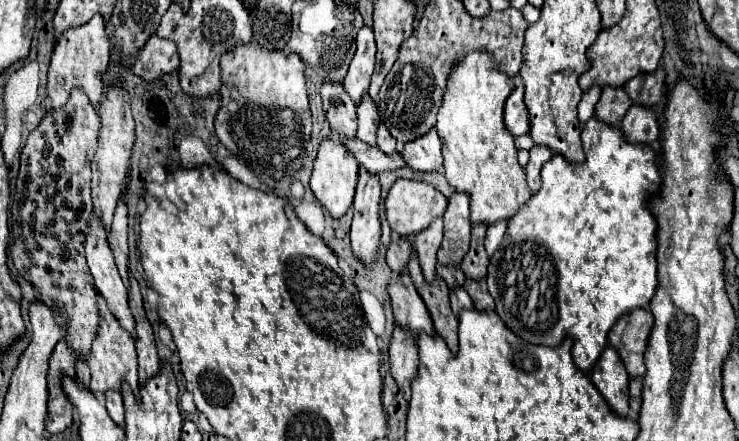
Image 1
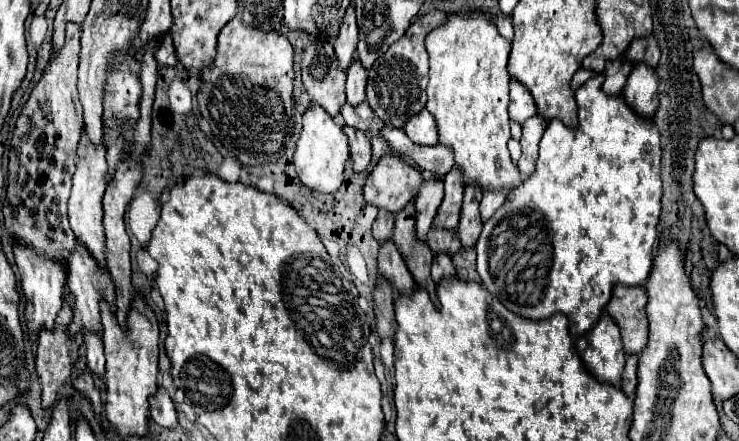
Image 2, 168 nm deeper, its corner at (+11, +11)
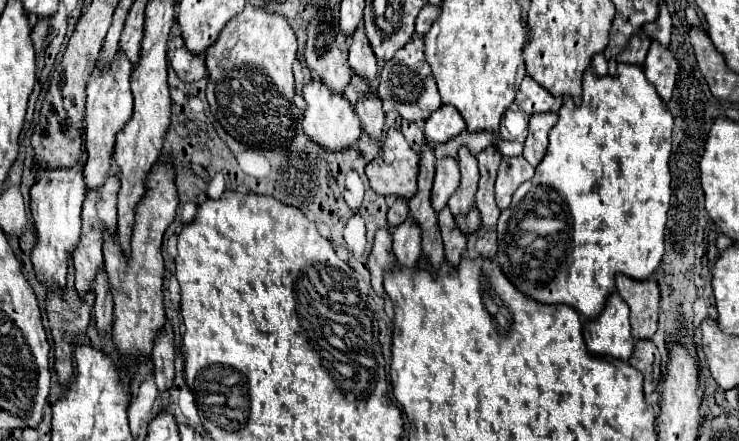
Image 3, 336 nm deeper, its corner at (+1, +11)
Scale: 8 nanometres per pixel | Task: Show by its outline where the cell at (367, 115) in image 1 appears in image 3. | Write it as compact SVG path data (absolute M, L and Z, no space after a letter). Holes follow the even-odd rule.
M358 27L358 31L352 37L352 45L350 45L350 67L354 71L354 75L372 81L378 73L378 65L376 65L376 57L374 51L370 49L370 43L366 41L366 33L362 27Z

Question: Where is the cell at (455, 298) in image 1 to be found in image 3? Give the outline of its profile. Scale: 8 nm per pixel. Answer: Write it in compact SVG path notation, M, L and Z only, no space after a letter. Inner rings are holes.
M442 209L442 213L438 215L438 225L440 225L440 233L442 233L442 241L444 241L444 255L446 261L452 267L458 267L462 257L464 257L464 249L466 249L466 237L458 231L454 217L448 209Z

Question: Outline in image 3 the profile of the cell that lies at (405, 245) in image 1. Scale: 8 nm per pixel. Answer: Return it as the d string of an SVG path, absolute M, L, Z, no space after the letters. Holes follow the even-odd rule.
M396 199L388 211L388 225L398 227L408 219L408 205L404 199Z

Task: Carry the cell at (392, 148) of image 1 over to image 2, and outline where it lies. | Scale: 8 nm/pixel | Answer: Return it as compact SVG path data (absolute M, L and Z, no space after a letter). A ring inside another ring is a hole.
M348 101L342 105L340 109L342 121L354 129L364 129L364 133L370 129L370 121L372 121L372 109L366 101L362 101L360 105L348 105Z

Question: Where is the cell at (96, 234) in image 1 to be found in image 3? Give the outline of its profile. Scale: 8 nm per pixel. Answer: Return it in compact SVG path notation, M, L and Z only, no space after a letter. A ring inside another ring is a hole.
M120 53L114 57L114 65L110 65L110 73L102 73L102 69L98 69L98 63L96 63L96 69L90 77L90 83L86 87L86 141L84 141L84 149L86 149L86 165L84 165L84 183L86 183L86 191L96 191L100 189L106 179L108 179L108 173L110 173L110 161L112 161L112 151L114 151L114 145L116 145L116 135L118 131L130 121L132 117L132 91L130 91L130 63L126 61L126 57L122 57Z

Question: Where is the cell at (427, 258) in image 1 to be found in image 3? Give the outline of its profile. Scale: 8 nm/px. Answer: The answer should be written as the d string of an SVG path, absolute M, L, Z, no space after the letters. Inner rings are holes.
M452 157L436 161L436 177L432 187L432 207L436 213L440 213L446 207L450 195L458 189L458 183L460 183L458 163Z

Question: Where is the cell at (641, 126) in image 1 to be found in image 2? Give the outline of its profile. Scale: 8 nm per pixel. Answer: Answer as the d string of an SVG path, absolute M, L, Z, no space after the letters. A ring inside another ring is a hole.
M634 65L622 91L626 103L642 117L652 117L658 105L658 77L648 65Z

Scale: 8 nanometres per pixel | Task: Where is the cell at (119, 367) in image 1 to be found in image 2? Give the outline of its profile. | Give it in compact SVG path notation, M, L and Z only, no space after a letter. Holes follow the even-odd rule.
M76 241L76 247L72 249L70 257L68 257L68 281L66 281L68 289L72 291L74 295L74 319L70 323L70 333L74 335L78 329L86 331L100 331L102 325L100 325L100 311L98 311L98 303L100 303L100 297L104 293L108 305L112 307L112 311L116 309L114 305L114 283L112 283L112 277L108 275L108 269L102 269L96 259L92 257L92 253L88 253L88 249L84 249L80 245L80 241Z

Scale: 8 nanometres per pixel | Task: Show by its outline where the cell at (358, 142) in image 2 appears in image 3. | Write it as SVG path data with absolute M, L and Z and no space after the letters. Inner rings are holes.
M372 93L370 97L364 97L362 101L356 103L354 107L364 133L368 133L370 139L380 139L382 137L382 127L384 127L384 109L382 101Z

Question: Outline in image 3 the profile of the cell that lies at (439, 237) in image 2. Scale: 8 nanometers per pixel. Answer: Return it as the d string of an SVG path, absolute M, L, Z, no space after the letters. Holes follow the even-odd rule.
M470 209L470 213L466 213L464 217L456 217L456 225L458 225L458 229L460 229L464 235L474 233L474 231L480 227L478 211L476 211L476 209Z

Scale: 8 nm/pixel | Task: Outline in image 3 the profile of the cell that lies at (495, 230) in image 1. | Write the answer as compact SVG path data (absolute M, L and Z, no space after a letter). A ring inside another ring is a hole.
M502 157L502 165L496 177L496 205L506 209L514 191L534 175L534 167L524 157Z

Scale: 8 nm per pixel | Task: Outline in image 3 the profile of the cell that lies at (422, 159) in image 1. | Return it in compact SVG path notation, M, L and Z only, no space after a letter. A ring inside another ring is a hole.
M442 105L426 119L424 135L430 143L446 143L452 137L460 135L460 131L464 129L466 129L466 123L462 121L462 117L458 117L456 109L452 105Z

